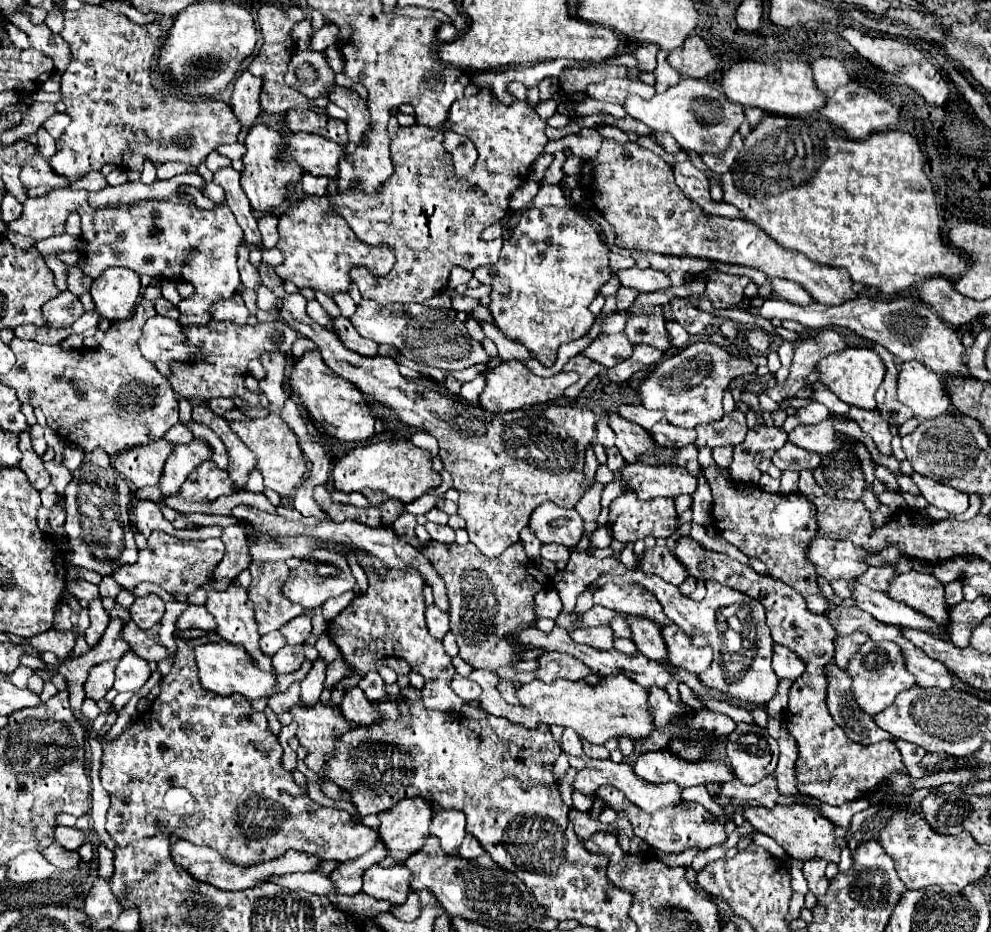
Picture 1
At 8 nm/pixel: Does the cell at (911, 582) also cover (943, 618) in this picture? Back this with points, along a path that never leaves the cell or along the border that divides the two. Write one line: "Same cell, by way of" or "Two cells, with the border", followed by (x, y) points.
Same cell, by way of (934, 611)

